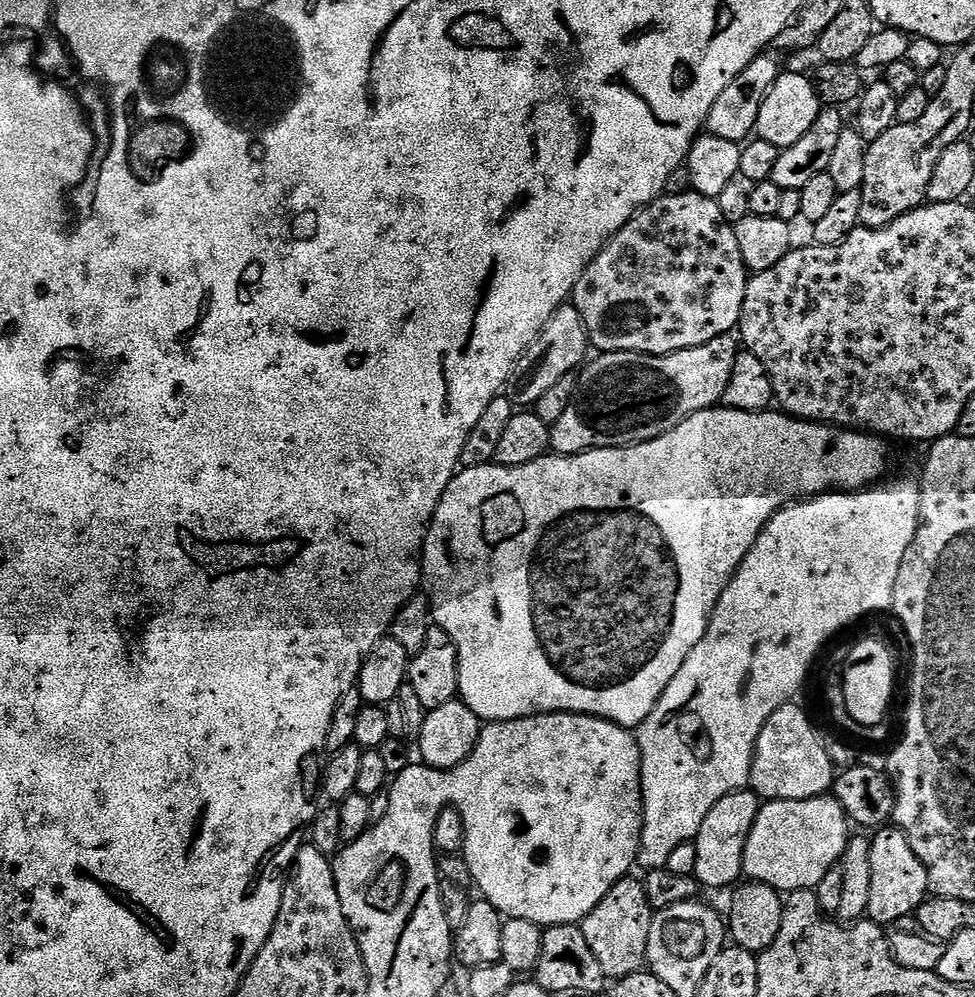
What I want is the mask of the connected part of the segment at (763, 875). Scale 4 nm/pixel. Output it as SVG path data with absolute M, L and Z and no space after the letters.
M825 794L809 800L769 800L761 803L760 813L750 830L744 851L743 875L749 881L768 884L781 894L815 890L830 869L839 865L850 839L850 821L835 795Z

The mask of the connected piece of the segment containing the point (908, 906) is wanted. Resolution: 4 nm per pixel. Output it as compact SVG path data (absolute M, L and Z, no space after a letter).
M885 826L871 837L870 871L874 873L870 881L870 906L867 919L881 926L898 922L898 918L913 915L917 906L924 903L929 895L926 866L910 848L910 842L901 828Z

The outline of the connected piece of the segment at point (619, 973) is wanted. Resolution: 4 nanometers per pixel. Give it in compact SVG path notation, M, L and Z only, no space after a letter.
M627 876L620 879L602 898L602 902L581 921L586 944L602 966L605 977L617 980L643 969L653 915L654 909L646 898L643 883L634 876Z

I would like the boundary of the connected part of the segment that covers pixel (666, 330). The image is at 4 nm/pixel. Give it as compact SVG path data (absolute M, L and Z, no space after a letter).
M694 191L669 196L661 194L655 200L645 204L635 216L622 226L604 244L604 249L586 266L586 270L578 278L572 288L570 303L582 314L584 328L588 332L588 343L597 353L605 352L643 352L645 356L665 356L678 350L686 350L694 346L702 346L719 336L729 335L739 325L742 314L742 302L746 298L746 286L750 279L748 268L742 262L742 250L738 250L736 229L724 217L720 209L721 201L711 196L703 196Z

